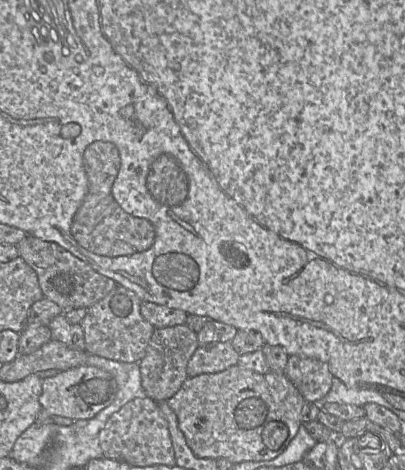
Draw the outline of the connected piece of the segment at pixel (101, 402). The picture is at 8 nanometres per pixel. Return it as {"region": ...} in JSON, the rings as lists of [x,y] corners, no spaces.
{"region":[[[81,365],[43,379],[42,392],[39,397],[41,412],[35,422],[47,422],[53,416],[73,419],[91,419],[109,406],[117,394],[115,378],[103,369],[95,366]]]}

